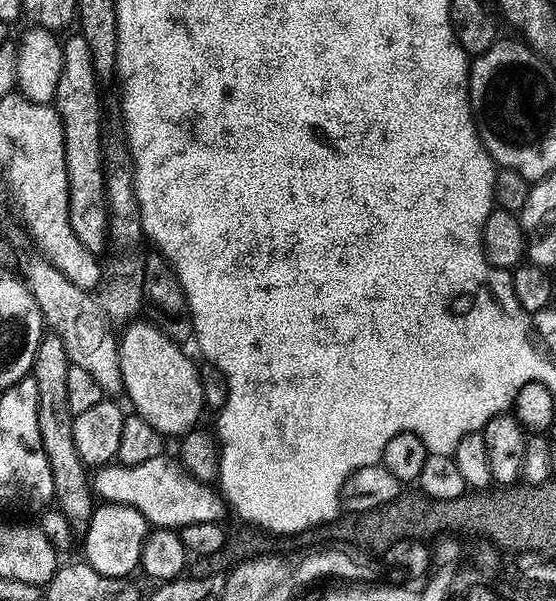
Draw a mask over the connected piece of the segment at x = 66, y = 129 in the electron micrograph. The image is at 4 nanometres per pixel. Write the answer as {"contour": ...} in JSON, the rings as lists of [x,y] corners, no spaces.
{"contour":[[[74,33],[63,43],[63,73],[59,73],[59,89],[55,89],[53,103],[56,106],[63,133],[65,134],[65,160],[67,161],[67,181],[69,182],[69,224],[75,229],[79,242],[98,257],[106,254],[109,240],[109,198],[105,195],[105,162],[101,152],[103,138],[103,92],[92,60],[91,46],[83,35]]]}

